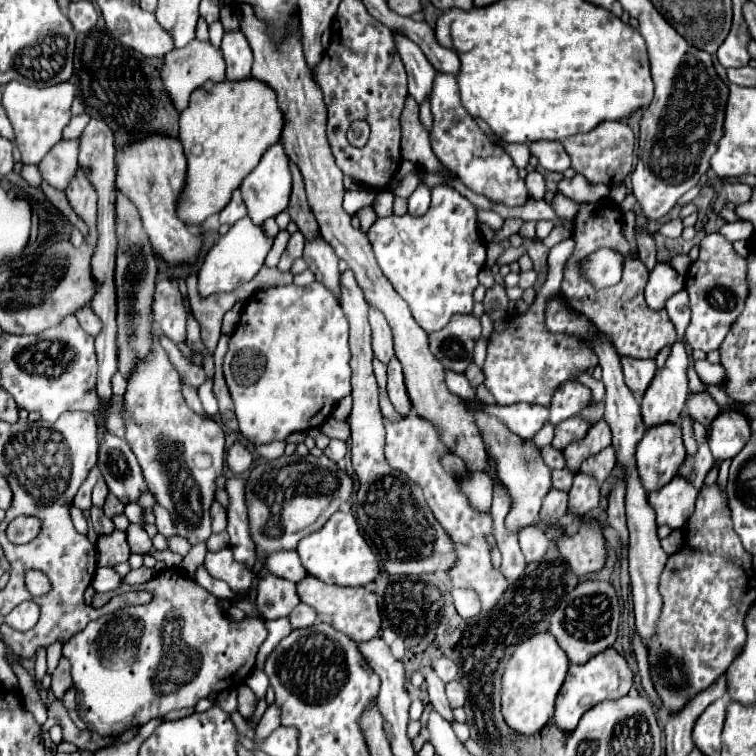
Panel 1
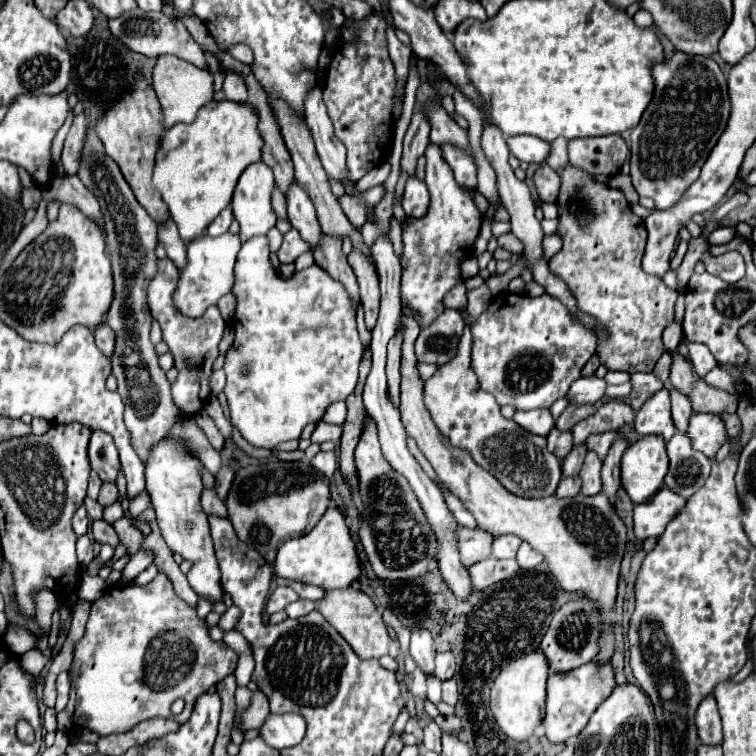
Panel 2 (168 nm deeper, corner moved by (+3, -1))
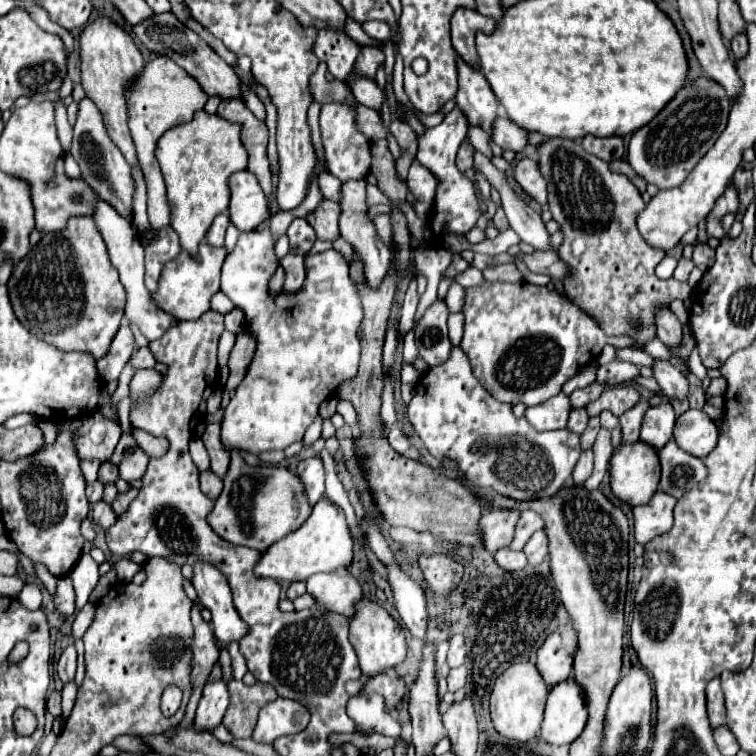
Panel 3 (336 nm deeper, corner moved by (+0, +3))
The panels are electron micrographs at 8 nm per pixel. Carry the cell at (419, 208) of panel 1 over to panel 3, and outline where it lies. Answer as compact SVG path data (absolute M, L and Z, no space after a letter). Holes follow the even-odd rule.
M414 160L408 172L408 186L416 198L416 204L414 204L416 214L420 218L426 218L430 214L430 208L436 196L438 178L428 168L424 168L418 160Z

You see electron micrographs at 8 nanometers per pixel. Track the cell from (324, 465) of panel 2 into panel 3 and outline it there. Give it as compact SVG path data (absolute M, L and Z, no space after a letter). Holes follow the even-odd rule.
M320 458L302 460L296 468L296 476L304 484L304 494L308 504L316 504L324 496L324 464Z

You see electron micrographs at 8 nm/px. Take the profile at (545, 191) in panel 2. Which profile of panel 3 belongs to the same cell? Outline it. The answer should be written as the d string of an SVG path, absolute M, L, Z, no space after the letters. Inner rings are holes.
M522 158L514 164L514 180L518 186L534 198L538 204L546 204L546 182L542 180L542 174L538 172L538 164L532 158Z

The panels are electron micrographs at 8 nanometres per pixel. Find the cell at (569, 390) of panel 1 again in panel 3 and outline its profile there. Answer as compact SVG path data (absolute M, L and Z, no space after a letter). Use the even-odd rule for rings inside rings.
M614 360L610 364L600 366L598 370L598 382L606 384L606 386L618 386L618 384L626 384L630 380L634 380L640 374L640 368L630 364L630 362L622 362L622 360Z

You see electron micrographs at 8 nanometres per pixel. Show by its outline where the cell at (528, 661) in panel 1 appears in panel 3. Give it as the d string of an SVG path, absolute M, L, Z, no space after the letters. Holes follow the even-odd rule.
M514 664L508 670L504 670L496 678L494 690L490 696L490 718L496 732L516 742L526 742L534 738L540 730L546 696L548 696L546 682L538 676L538 670L534 668L534 664Z

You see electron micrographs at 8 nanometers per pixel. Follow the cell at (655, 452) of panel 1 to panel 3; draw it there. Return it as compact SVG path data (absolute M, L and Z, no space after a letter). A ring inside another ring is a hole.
M646 442L624 444L610 456L612 494L630 506L646 504L654 496L658 476L658 452Z

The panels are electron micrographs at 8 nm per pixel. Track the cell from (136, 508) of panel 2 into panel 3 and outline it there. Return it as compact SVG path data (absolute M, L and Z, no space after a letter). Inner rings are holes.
M136 444L136 446L128 446L122 454L122 462L120 462L120 476L132 480L140 480L142 472L146 470L148 464L148 454Z

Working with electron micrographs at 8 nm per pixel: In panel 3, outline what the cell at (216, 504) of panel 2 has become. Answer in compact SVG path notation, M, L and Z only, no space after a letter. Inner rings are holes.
M212 470L200 472L200 490L210 498L216 500L218 492L222 490L222 478L218 478Z

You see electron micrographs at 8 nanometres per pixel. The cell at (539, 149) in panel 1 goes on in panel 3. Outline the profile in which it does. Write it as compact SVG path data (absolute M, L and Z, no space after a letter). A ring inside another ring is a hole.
M498 116L494 120L492 138L500 148L512 152L520 152L526 146L526 130L520 128L518 124L512 124L512 120L506 116Z

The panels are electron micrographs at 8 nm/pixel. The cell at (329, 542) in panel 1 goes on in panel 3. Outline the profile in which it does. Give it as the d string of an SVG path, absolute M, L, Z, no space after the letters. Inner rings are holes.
M322 498L318 504L314 504L312 514L298 530L286 534L274 546L262 552L258 564L254 566L254 574L260 578L294 582L308 580L316 572L334 572L346 568L350 562L352 562L352 536L344 512L330 500Z

